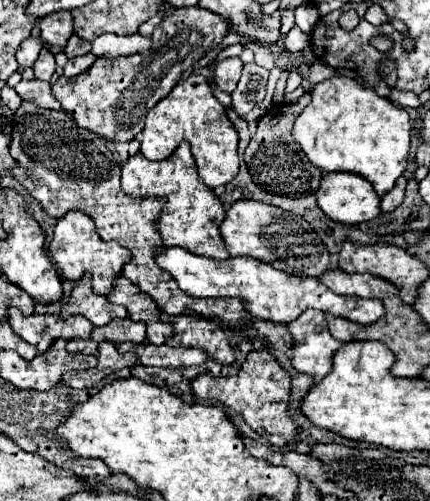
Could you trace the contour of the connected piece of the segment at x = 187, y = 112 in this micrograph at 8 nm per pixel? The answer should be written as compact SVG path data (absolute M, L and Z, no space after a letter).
M191 73L187 79L181 79L169 95L149 111L145 117L141 153L159 161L169 157L181 141L189 141L193 157L197 161L199 177L207 187L215 189L227 185L239 173L239 155L237 155L237 131L225 115L225 107L213 97L209 83L203 75Z

